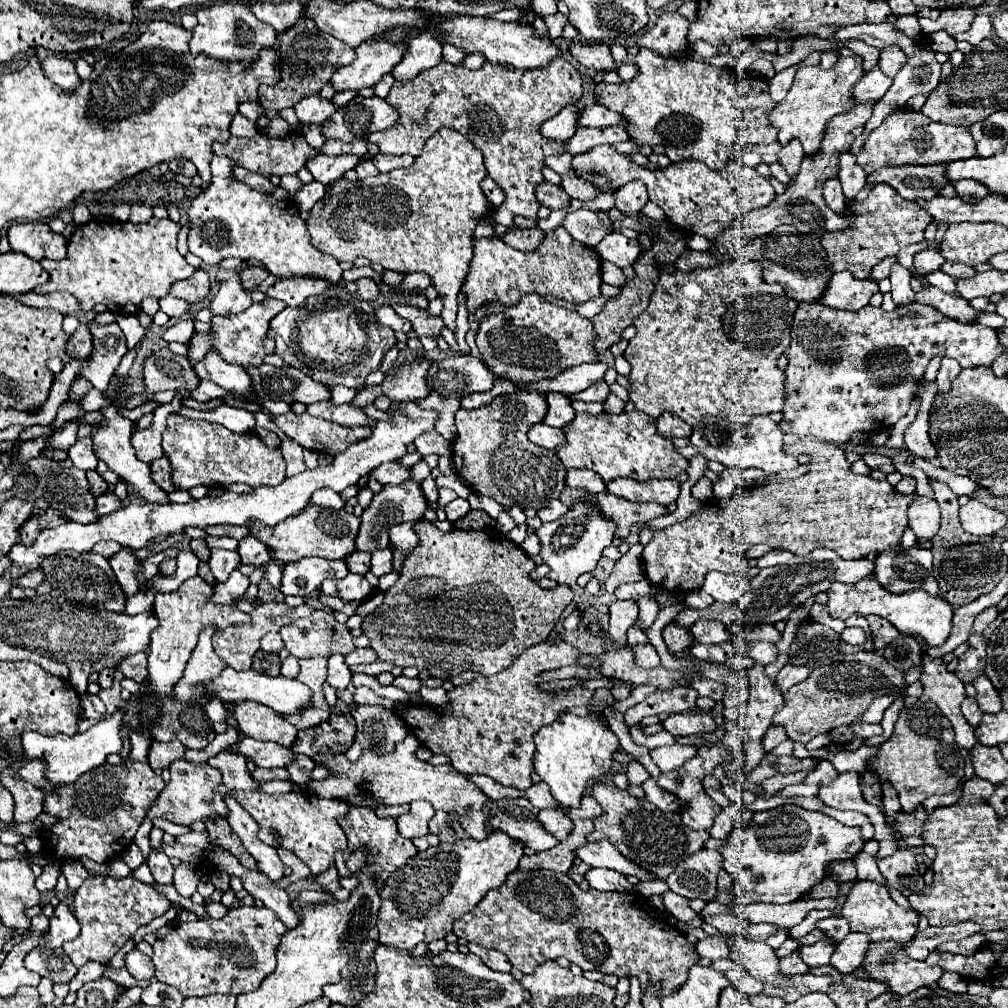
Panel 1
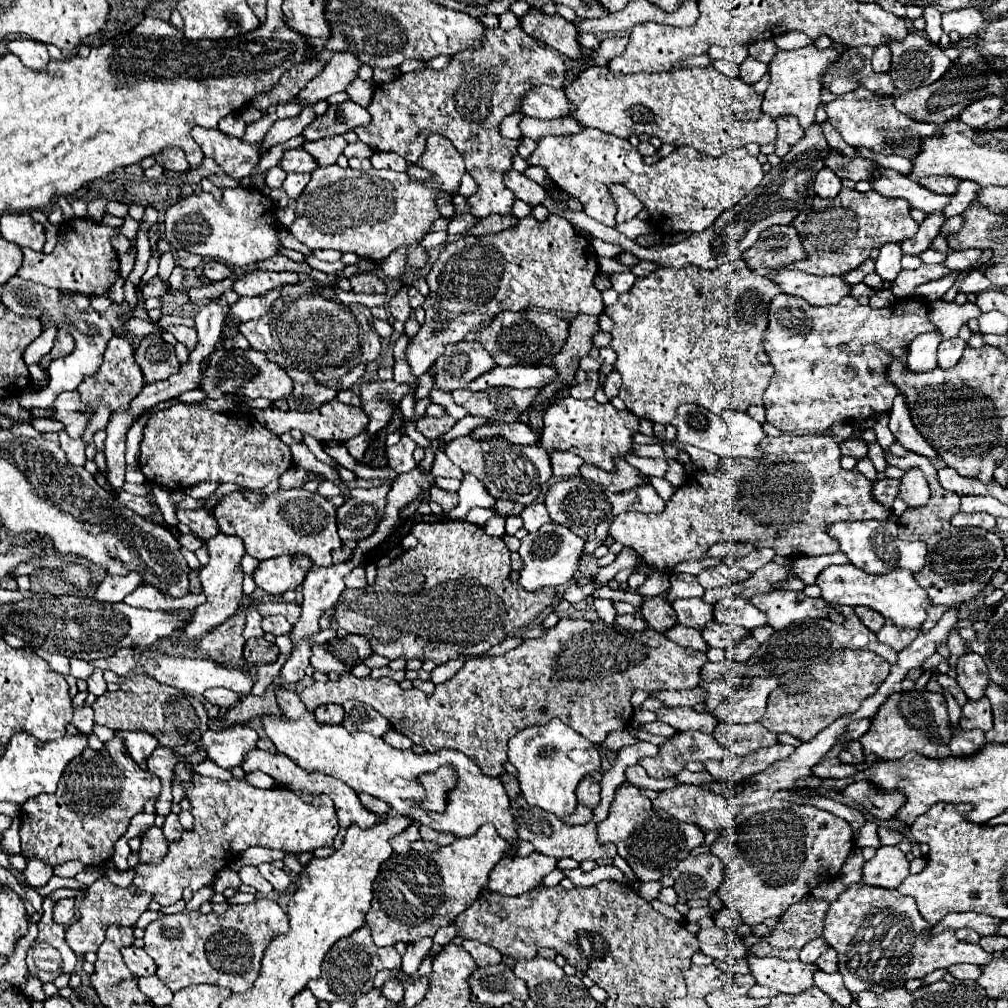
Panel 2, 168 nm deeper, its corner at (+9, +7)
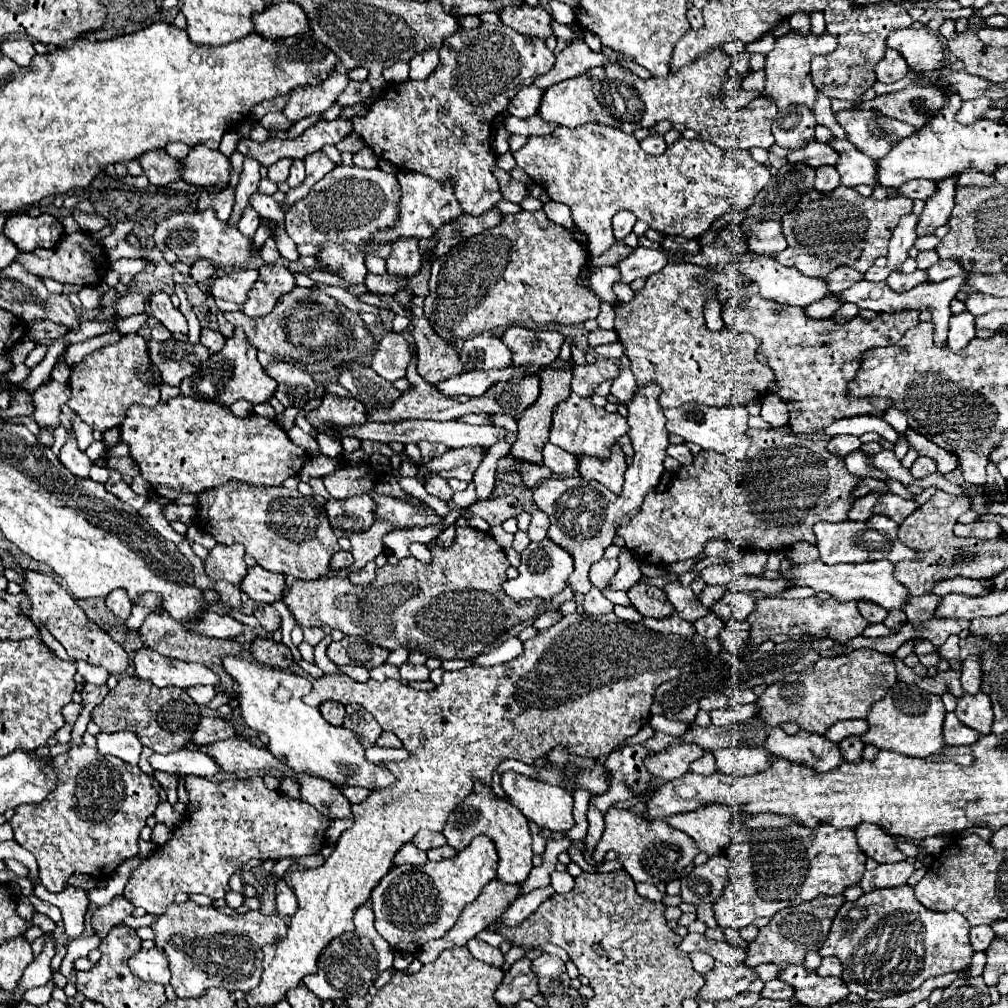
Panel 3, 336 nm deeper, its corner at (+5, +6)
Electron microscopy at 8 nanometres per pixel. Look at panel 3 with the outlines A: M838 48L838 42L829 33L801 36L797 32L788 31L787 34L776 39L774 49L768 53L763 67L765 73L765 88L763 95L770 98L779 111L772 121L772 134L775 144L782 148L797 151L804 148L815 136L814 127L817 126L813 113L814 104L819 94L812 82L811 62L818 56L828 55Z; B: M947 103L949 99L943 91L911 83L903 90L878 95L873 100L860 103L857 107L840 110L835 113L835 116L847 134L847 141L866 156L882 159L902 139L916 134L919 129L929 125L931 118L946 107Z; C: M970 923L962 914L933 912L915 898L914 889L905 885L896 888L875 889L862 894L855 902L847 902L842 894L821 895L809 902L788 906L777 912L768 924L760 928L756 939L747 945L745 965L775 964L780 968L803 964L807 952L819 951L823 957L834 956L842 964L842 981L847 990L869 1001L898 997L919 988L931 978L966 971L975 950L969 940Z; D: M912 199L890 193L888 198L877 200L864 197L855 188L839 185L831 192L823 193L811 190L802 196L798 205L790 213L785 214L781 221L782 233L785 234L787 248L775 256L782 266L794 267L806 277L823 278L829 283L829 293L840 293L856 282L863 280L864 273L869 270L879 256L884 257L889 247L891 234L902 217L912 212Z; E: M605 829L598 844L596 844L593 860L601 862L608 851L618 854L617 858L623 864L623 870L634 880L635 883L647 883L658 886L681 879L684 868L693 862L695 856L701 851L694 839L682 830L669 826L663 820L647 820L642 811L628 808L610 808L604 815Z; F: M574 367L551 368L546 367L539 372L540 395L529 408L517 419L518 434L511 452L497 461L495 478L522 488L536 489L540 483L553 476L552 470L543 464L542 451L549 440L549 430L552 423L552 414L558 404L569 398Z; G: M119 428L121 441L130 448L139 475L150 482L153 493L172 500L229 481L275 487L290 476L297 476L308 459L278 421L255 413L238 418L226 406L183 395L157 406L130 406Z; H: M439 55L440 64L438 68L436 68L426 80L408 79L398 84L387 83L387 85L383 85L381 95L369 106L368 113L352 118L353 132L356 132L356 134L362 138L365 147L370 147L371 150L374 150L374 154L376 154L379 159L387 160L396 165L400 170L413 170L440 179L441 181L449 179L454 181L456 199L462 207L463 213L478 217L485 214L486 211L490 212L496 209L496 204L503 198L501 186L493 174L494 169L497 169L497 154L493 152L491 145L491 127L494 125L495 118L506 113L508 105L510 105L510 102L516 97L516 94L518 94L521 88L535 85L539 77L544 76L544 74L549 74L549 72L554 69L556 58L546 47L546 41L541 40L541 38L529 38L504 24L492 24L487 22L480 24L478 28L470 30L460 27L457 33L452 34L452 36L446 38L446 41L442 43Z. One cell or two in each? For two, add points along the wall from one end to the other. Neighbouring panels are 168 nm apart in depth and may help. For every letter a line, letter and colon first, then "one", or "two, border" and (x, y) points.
A: two, border (779, 110), (792, 104), (805, 105), (812, 110)
B: two, border (858, 106), (877, 109), (889, 117), (911, 123), (918, 129)
C: two, border (844, 900), (837, 909), (827, 936), (819, 950)
D: two, border (863, 273), (849, 265), (842, 264), (838, 265), (825, 279)
E: one
F: two, border (509, 454), (528, 461), (542, 463)
G: one
H: one

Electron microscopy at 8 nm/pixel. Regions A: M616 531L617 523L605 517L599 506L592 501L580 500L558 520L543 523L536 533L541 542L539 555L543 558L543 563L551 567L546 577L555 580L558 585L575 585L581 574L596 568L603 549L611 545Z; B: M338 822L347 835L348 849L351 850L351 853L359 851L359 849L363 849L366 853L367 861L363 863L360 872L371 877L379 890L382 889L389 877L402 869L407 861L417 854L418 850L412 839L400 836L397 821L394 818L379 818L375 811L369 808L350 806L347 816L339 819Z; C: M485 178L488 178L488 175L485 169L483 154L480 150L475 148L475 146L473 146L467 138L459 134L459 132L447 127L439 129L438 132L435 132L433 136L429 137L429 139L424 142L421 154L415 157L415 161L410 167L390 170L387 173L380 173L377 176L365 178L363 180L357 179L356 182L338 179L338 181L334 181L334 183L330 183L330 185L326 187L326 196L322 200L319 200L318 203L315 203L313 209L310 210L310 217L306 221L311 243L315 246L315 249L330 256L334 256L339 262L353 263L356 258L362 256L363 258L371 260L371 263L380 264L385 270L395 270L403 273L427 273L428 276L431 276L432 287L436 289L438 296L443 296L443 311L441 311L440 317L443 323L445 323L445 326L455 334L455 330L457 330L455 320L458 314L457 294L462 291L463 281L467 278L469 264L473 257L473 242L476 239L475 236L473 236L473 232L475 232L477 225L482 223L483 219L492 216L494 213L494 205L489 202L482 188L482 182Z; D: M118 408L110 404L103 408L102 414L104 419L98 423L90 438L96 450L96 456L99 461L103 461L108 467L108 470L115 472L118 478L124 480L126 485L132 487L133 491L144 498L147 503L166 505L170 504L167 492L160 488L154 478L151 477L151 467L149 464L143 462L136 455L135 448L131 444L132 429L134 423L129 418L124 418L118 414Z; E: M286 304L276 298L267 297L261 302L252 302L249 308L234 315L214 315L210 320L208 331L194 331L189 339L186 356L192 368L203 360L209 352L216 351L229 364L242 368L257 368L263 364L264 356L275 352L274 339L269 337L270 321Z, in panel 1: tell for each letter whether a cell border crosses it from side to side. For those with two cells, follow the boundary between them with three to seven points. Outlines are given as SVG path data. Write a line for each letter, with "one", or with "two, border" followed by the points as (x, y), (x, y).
A: one
B: one
C: one
D: one
E: one

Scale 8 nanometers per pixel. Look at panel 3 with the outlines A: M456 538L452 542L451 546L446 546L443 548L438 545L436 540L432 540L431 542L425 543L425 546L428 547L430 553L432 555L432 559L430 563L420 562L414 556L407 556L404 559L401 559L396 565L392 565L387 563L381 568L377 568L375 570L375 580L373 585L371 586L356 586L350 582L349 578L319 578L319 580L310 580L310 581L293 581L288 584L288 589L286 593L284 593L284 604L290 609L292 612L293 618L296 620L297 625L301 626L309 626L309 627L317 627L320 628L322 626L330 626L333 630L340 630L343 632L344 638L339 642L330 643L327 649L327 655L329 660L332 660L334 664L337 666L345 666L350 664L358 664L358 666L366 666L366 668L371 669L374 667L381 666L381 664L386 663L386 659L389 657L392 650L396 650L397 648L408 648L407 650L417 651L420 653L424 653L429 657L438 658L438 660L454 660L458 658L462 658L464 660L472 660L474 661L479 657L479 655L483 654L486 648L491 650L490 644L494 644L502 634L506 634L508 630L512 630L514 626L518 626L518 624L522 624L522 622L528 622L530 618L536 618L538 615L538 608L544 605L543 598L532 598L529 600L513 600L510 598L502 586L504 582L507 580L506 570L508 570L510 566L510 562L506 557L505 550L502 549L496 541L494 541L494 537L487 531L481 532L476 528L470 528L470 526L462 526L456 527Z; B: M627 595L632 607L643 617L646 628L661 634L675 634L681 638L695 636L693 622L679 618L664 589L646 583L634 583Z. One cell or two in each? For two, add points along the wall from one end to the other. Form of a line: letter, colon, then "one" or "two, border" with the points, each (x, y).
A: two, border (346, 636), (349, 634), (358, 635), (369, 643), (379, 645), (390, 652)
B: two, border (674, 612), (672, 615), (662, 618), (643, 617)

